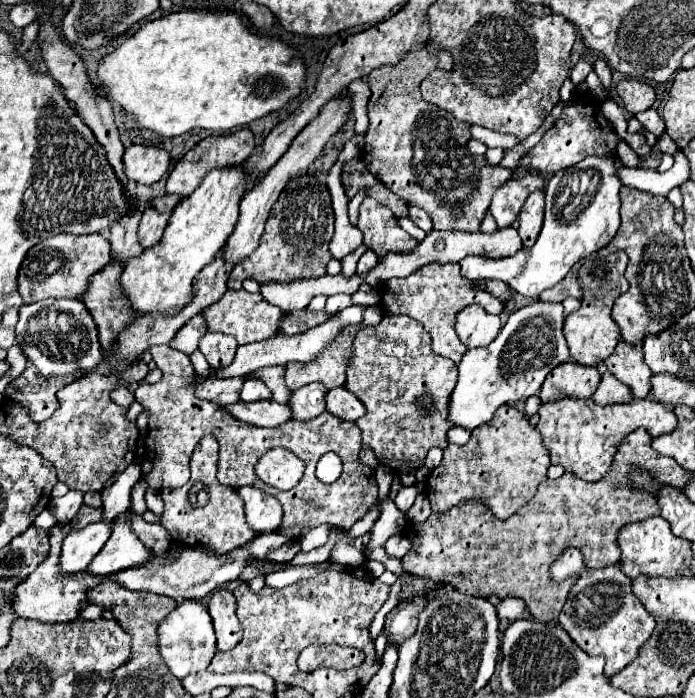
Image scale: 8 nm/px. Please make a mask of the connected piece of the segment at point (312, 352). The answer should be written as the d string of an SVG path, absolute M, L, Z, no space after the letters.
M352 305L340 313L336 313L336 317L332 317L328 323L322 323L318 327L312 327L308 329L306 333L302 335L294 335L294 337L288 337L288 335L274 335L272 339L264 339L260 343L246 343L246 345L240 345L238 351L236 351L236 357L234 361L228 365L228 367L220 367L220 369L214 369L214 375L220 377L220 379L228 379L228 377L246 377L250 373L254 373L256 369L262 369L262 367L268 367L268 365L286 365L290 361L300 361L300 363L306 363L306 361L312 361L328 343L332 343L332 339L340 333L342 327L346 325L354 325L354 323L362 323L362 313L364 309L358 307L358 305Z

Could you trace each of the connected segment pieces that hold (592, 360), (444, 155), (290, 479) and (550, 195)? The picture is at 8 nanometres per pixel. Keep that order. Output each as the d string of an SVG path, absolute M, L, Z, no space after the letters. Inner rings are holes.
M616 251L610 253L608 257L598 257L598 259L588 259L588 265L580 267L580 285L584 289L584 299L582 299L582 307L576 313L570 313L566 317L564 323L564 337L568 341L568 349L570 349L570 357L574 363L580 365L598 365L600 361L604 361L608 355L612 355L612 351L616 349L618 341L620 341L620 329L614 323L614 319L610 317L614 299L620 293L628 291L628 281L624 277L624 269L626 269L626 253L624 251ZM592 263L608 263L614 265L614 269L596 269L592 267Z
M426 47L408 53L392 67L378 67L368 75L372 89L368 101L370 129L364 137L362 159L390 191L408 203L430 213L434 229L478 231L490 207L492 193L506 183L512 173L500 165L488 165L484 155L472 155L466 143L472 139L468 123L422 101L420 81L434 69L452 69L452 53L440 49L436 55ZM436 185L454 185L444 197L436 197Z
M274 447L258 459L254 471L264 483L280 491L288 491L296 487L296 483L300 483L304 473L304 461L288 449Z
M586 157L574 167L558 171L550 177L544 195L546 195L546 217L538 241L530 249L504 259L484 259L484 257L466 257L460 261L460 273L470 281L480 279L500 279L516 293L538 299L544 289L560 283L570 267L582 257L600 251L606 247L618 227L620 227L620 179L616 171L622 167L616 157Z

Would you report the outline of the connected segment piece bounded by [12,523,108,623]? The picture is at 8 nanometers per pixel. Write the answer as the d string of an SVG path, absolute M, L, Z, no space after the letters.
M57 523L49 530L50 555L48 559L40 563L40 567L36 567L36 571L28 575L28 579L16 587L18 593L12 599L12 605L18 617L32 617L32 619L46 621L46 623L74 621L80 617L80 611L84 609L84 603L88 601L88 591L108 579L108 577L94 577L88 569L78 571L78 573L60 571L58 559L60 559L62 541L71 530L70 524L62 523Z

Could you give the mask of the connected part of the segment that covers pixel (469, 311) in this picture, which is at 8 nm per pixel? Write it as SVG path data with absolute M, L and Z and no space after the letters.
M470 305L456 317L456 333L466 347L484 347L496 339L502 323L498 315L488 315L482 307Z

